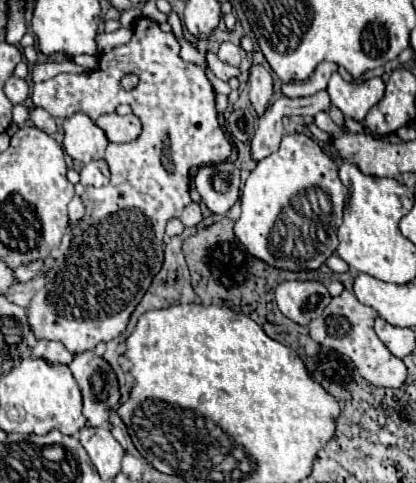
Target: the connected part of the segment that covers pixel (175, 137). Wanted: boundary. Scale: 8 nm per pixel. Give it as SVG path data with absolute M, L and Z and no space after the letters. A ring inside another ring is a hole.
M137 18L137 20L133 22L133 38L131 38L131 42L129 42L129 44L123 44L123 46L119 46L119 48L115 48L115 50L111 50L109 54L101 54L101 56L99 56L99 68L93 70L91 74L57 74L55 78L51 78L51 80L47 80L47 82L39 82L39 84L33 86L33 92L31 92L33 104L39 106L39 108L45 108L53 118L69 118L69 116L73 116L73 114L77 114L77 112L87 114L89 118L97 118L99 114L113 112L119 104L129 104L131 110L133 110L133 114L141 120L141 126L143 126L141 136L135 138L135 140L131 140L129 144L109 144L109 146L107 146L107 150L105 150L105 164L107 164L107 168L109 168L109 172L111 172L109 184L103 186L103 188L99 188L99 190L97 190L97 188L87 188L85 194L81 196L81 198L83 198L83 204L85 204L85 216L83 216L81 220L77 220L77 222L71 222L71 224L67 226L65 234L63 234L63 240L61 240L61 246L59 246L61 256L63 256L63 266L61 266L61 262L59 262L59 266L53 266L53 268L47 272L43 288L37 290L37 292L33 294L31 304L29 304L29 308L27 308L27 322L29 322L29 326L33 328L33 334L35 334L37 340L57 340L57 342L61 342L71 354L81 354L81 352L93 350L99 342L109 342L109 340L117 338L117 336L125 330L131 312L135 310L135 306L139 304L139 300L141 300L143 294L147 292L147 288L149 288L153 276L161 270L161 264L163 264L163 234L165 234L165 224L167 224L167 220L179 218L181 212L183 212L183 206L187 206L187 202L191 202L191 198L189 198L189 168L191 168L191 164L203 164L203 166L207 166L207 164L219 164L219 162L225 162L225 160L229 158L229 154L231 154L231 144L229 144L229 140L227 140L227 136L225 136L225 132L221 130L219 120L217 120L215 90L213 90L211 82L207 80L205 70L203 70L201 66L193 64L193 62L185 62L185 60L179 56L179 50L181 50L181 46L179 46L177 38L175 38L173 34L163 32L155 20L151 20L151 18ZM129 72L135 74L135 76L139 78L139 82L137 82L135 88L125 90L125 88L121 86L121 78L123 78L125 74L129 74ZM165 160L173 166L171 170L165 168Z

